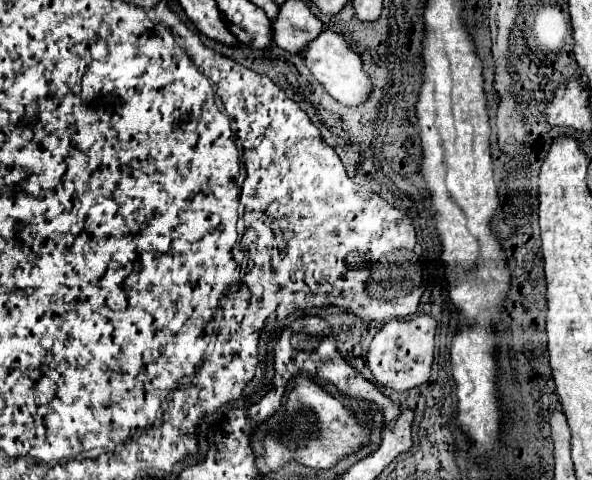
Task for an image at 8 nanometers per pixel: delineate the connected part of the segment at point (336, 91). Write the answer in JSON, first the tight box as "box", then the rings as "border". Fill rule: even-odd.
{"box":[300,27,370,105],"border":[[[324,27],[322,33],[318,37],[314,37],[306,47],[304,51],[300,53],[306,67],[312,71],[314,79],[318,83],[322,83],[322,87],[340,103],[344,105],[358,105],[362,101],[368,99],[368,93],[370,93],[370,81],[368,81],[368,75],[364,73],[362,69],[362,61],[360,61],[360,55],[356,55],[348,43],[342,39],[342,35],[334,33],[332,29]]]}

